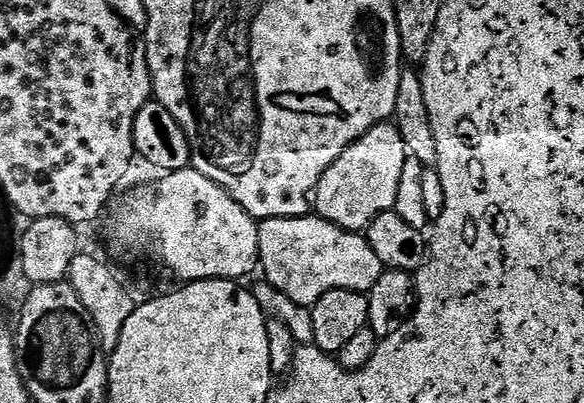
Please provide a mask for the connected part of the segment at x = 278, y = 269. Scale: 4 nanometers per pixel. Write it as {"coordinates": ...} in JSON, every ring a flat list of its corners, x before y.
{"coordinates":[[306,216,304,218,267,218,257,227,259,236,259,266,265,269,265,278,285,298,290,298,297,306,311,308,332,290,354,290,363,295,379,280,383,267,379,256,371,252,371,244,360,233,344,230,331,224,325,218]]}

